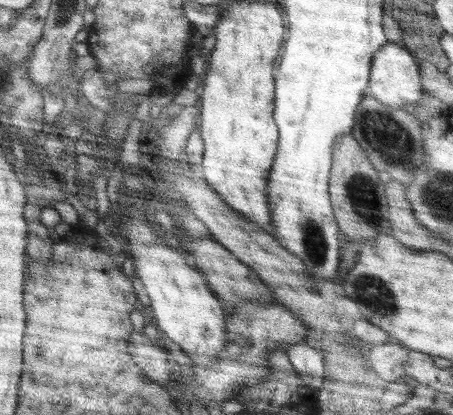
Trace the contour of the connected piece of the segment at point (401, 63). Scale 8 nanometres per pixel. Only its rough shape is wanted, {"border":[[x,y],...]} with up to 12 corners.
{"border":[[396,42],[373,54],[368,93],[397,109],[427,94],[414,55]]}

